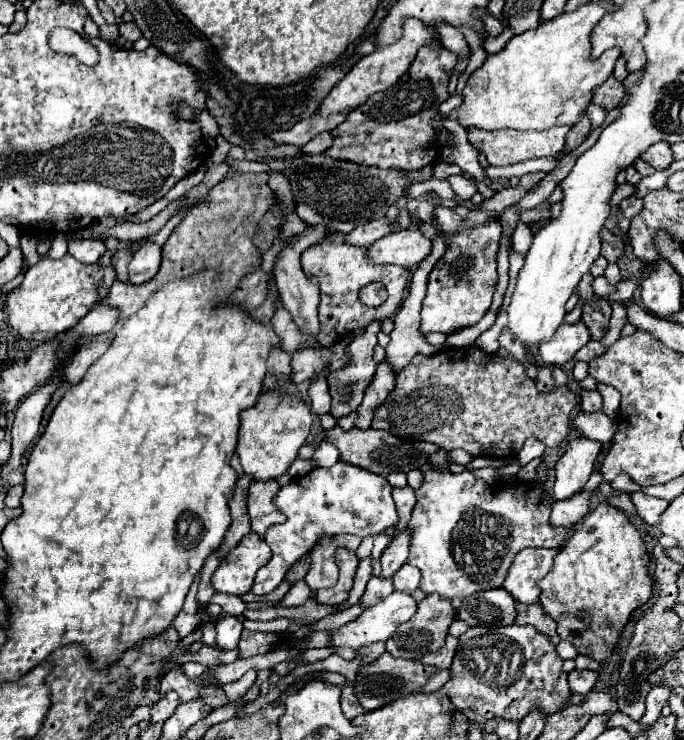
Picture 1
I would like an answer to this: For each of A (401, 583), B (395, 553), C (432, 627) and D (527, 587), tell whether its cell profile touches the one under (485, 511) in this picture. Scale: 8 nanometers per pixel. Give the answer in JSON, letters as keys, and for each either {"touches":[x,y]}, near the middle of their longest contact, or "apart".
{"A":{"touches":[417,569]},"B":{"touches":[409,544]},"C":{"touches":[445,599]},"D":{"touches":[523,550]}}

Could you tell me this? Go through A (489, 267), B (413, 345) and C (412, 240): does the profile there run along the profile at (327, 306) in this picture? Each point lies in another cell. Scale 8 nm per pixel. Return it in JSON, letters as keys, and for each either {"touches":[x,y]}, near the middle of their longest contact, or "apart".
{"A":"apart","B":{"touches":[400,305]},"C":{"touches":[383,263]}}

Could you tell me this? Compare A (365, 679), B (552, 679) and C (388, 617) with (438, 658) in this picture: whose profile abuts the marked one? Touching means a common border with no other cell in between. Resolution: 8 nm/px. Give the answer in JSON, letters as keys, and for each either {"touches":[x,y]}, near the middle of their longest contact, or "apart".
{"A":{"touches":[432,665]},"B":{"touches":[455,652]},"C":"apart"}

